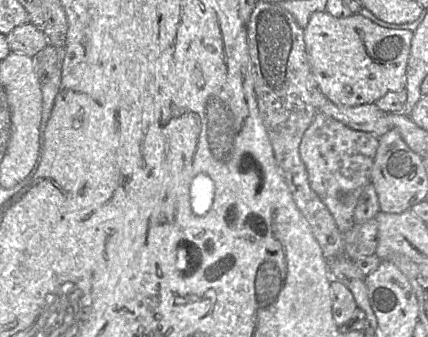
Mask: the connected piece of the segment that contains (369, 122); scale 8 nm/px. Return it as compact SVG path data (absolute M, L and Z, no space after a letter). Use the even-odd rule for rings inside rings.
M316 86L313 91L313 105L318 112L352 129L368 132L377 137L381 137L391 129L389 113L381 111L375 103L353 107L337 106L329 101Z

